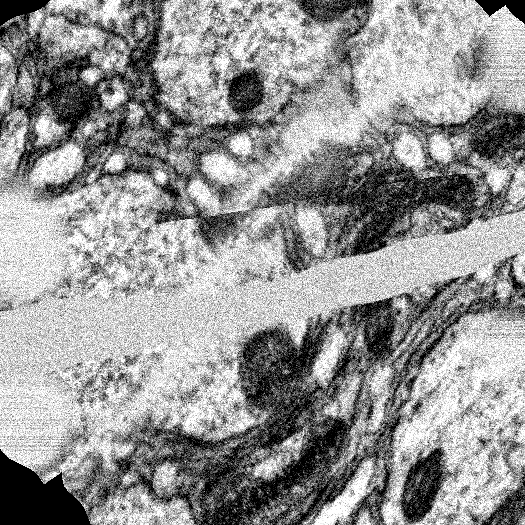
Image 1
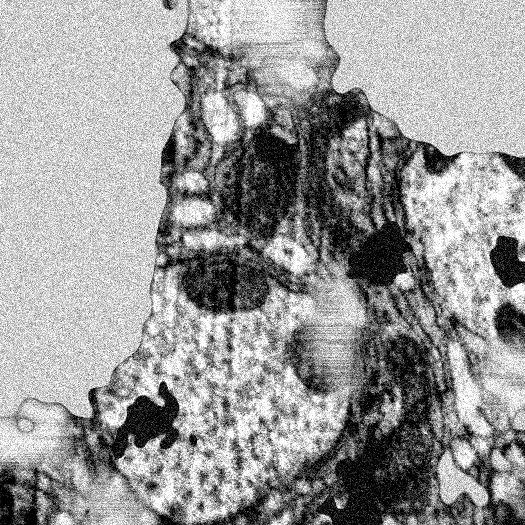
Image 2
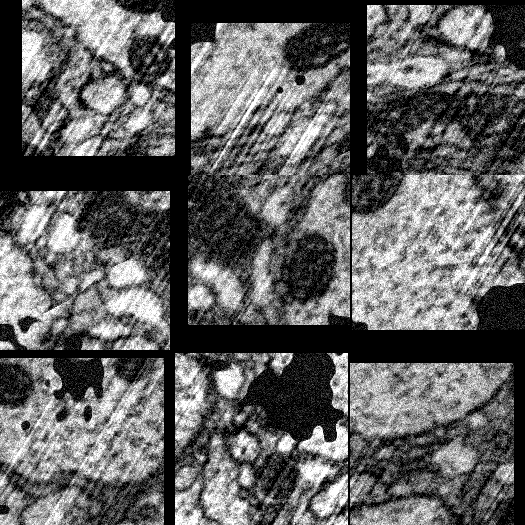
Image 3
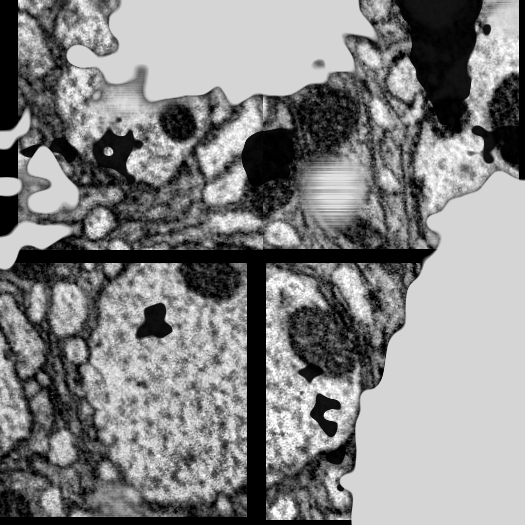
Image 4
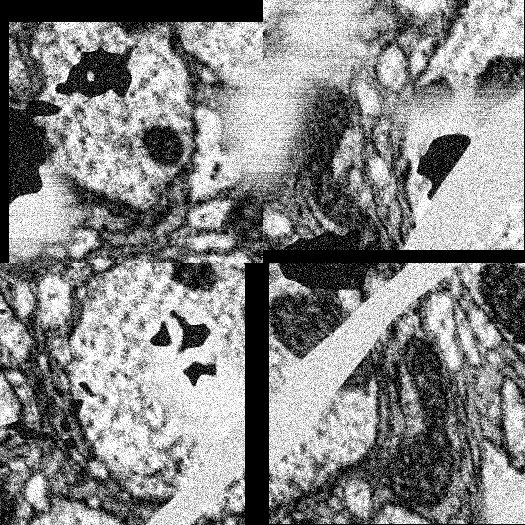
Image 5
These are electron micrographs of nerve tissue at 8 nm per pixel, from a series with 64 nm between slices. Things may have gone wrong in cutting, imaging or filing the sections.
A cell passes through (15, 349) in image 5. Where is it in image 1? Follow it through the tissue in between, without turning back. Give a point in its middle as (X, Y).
(0, 170)

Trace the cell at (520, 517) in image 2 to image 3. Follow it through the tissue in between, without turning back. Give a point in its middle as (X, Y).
(467, 26)

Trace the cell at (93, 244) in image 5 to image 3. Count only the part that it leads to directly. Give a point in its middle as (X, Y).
(242, 446)

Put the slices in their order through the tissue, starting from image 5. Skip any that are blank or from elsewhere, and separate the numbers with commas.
5, 4, 3, 1, 2

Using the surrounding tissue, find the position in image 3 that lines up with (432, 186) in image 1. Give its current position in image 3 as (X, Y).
(111, 220)

